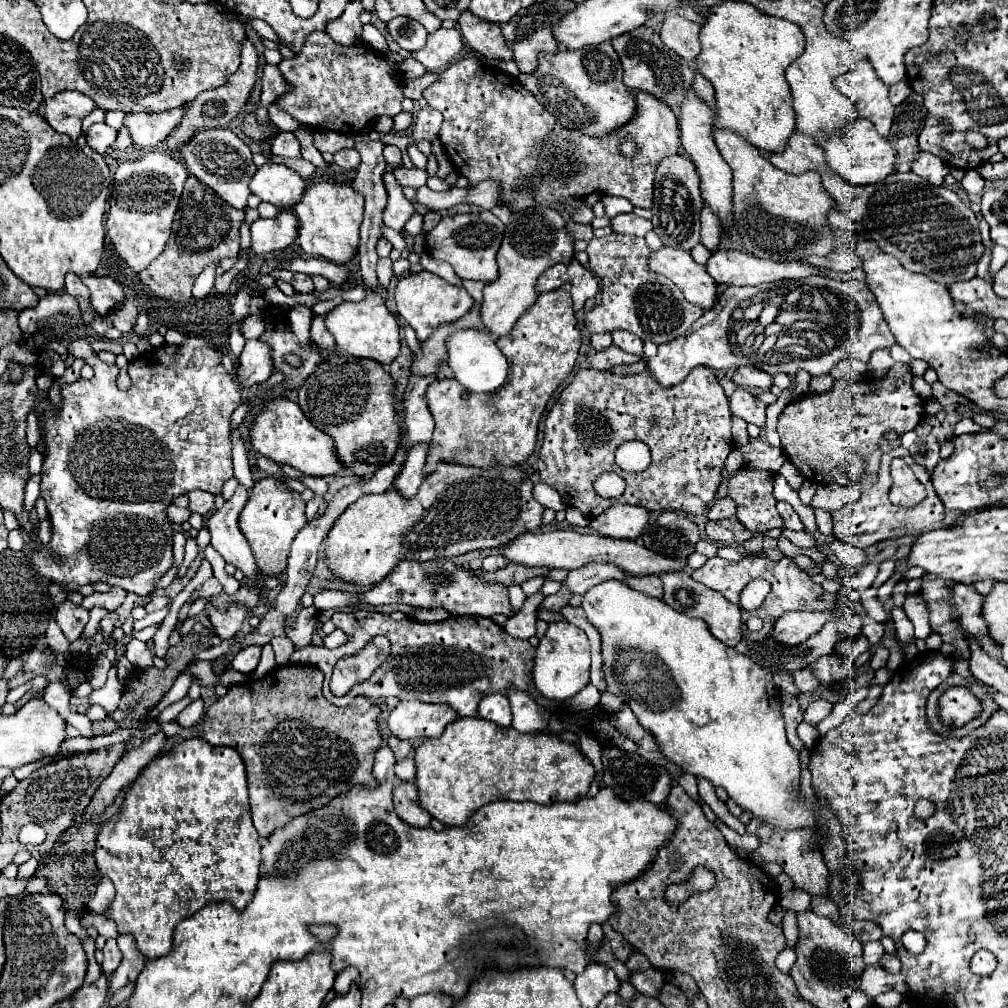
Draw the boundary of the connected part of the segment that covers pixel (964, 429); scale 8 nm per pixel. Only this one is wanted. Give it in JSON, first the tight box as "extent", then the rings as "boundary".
{"extent":[954,418,985,436],"boundary":[[[967,418],[959,421],[954,427],[955,436],[959,436],[961,434],[978,433],[983,431],[985,431],[983,427],[976,424],[972,419]]]}

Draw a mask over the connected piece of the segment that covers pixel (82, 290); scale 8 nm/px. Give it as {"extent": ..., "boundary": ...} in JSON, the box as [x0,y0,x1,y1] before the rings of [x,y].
{"extent":[66,272,92,320],"boundary":[[[68,272],[66,274],[66,292],[70,294],[70,296],[74,296],[74,298],[78,298],[78,304],[80,304],[80,310],[82,312],[86,312],[86,316],[84,316],[84,320],[90,320],[92,318],[92,310],[90,310],[90,292],[88,292],[88,288],[82,284],[82,280],[76,276],[76,274],[72,274],[72,272]]]}

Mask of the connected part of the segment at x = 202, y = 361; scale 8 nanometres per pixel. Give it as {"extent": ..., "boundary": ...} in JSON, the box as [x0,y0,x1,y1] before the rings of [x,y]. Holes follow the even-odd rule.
{"extent":[32,336,242,596],"boundary":[[[188,336],[184,340],[184,344],[164,344],[158,348],[152,348],[144,354],[140,354],[138,358],[128,362],[128,374],[132,378],[132,386],[128,392],[118,390],[116,386],[116,376],[118,376],[118,366],[116,364],[104,364],[96,352],[90,348],[90,342],[86,338],[78,338],[72,340],[68,344],[68,352],[84,358],[86,364],[90,364],[94,368],[94,376],[90,380],[78,380],[74,384],[66,384],[62,388],[62,396],[64,396],[64,408],[60,412],[48,412],[44,414],[42,426],[46,430],[44,434],[44,442],[46,442],[46,454],[44,454],[44,466],[42,466],[42,498],[46,500],[48,506],[48,514],[50,514],[50,522],[52,522],[52,540],[48,546],[42,548],[42,552],[32,552],[32,560],[38,572],[42,572],[42,576],[46,576],[50,582],[58,582],[64,584],[64,588],[68,592],[78,590],[84,584],[92,584],[92,582],[106,582],[110,586],[120,586],[126,588],[128,592],[134,592],[138,596],[148,596],[156,584],[160,582],[160,578],[172,568],[174,564],[174,556],[172,556],[172,524],[166,518],[166,508],[170,506],[170,502],[176,496],[188,494],[192,490],[204,490],[210,494],[220,494],[222,486],[226,480],[230,480],[234,476],[232,472],[232,442],[230,442],[230,416],[232,412],[240,406],[242,398],[240,398],[240,390],[238,384],[234,382],[232,374],[228,374],[222,364],[220,358],[222,354],[204,338],[200,336]],[[52,554],[60,554],[64,560],[62,562],[54,562]]]}

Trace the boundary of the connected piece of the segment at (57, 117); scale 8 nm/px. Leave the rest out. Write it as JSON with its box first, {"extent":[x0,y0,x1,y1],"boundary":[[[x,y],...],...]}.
{"extent":[42,90,96,140],"boundary":[[[64,90],[44,100],[42,116],[56,132],[68,134],[72,140],[78,140],[80,122],[94,108],[96,104],[88,96],[82,96],[82,92]]]}

